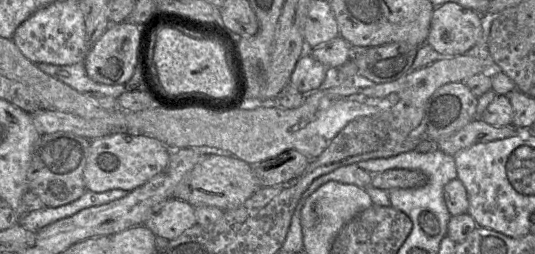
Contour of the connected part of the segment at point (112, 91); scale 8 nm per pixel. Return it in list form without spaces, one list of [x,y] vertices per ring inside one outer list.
[[[84,62],[73,65],[58,66],[52,64],[39,63],[37,67],[44,73],[67,84],[80,93],[100,93],[105,96],[118,98],[125,93],[125,85],[105,85],[89,78]]]

